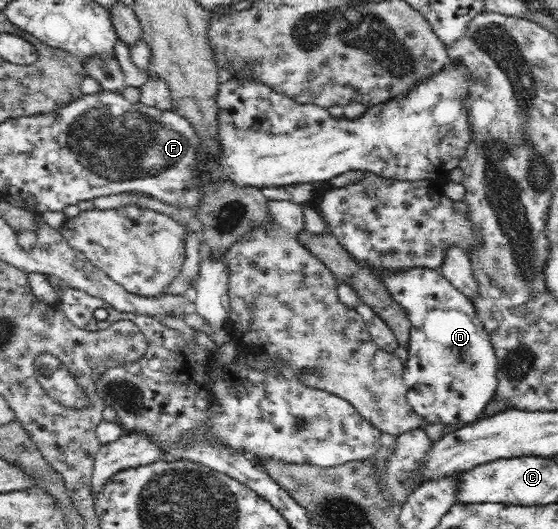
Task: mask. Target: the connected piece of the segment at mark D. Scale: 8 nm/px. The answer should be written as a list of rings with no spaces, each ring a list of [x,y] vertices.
[[[412,267],[400,273],[389,273],[385,269],[381,271],[376,268],[373,273],[388,287],[390,296],[404,308],[411,321],[409,356],[405,363],[403,380],[407,387],[407,401],[412,410],[428,424],[470,424],[480,420],[482,411],[496,397],[497,357],[490,336],[484,330],[484,323],[476,316],[476,309],[471,301],[444,278],[441,268]]]

